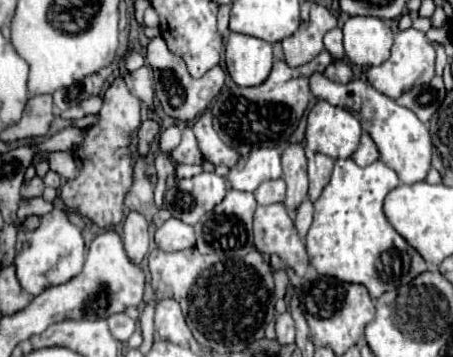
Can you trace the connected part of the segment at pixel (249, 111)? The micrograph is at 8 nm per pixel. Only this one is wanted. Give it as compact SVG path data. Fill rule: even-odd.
M322 50L310 64L298 68L290 68L284 60L276 60L270 76L260 86L224 88L212 104L214 128L218 136L242 156L246 156L252 148L282 148L290 140L308 106L308 78L314 70L326 70L330 62L332 56L328 50Z

